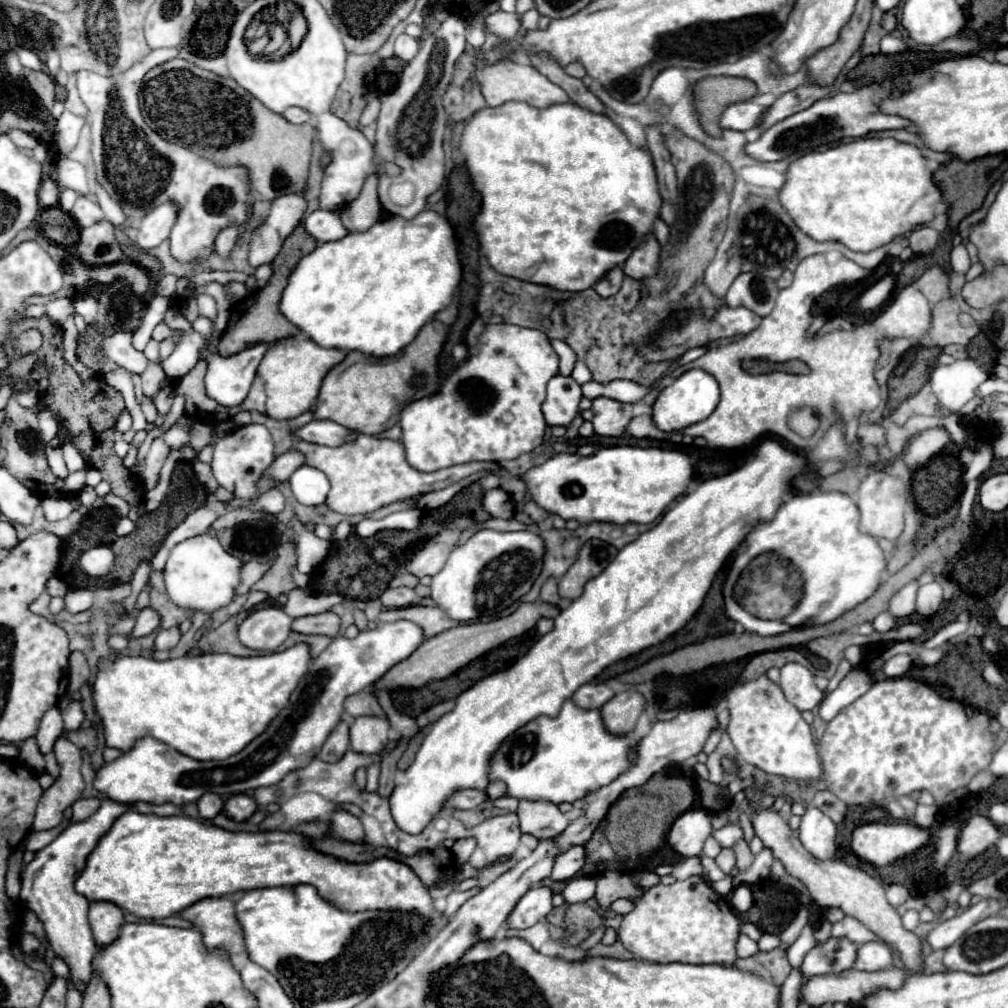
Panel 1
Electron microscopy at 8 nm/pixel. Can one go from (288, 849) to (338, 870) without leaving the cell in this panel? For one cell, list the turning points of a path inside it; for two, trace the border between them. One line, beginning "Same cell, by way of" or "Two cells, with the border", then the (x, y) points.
Same cell, by way of (323, 864)

